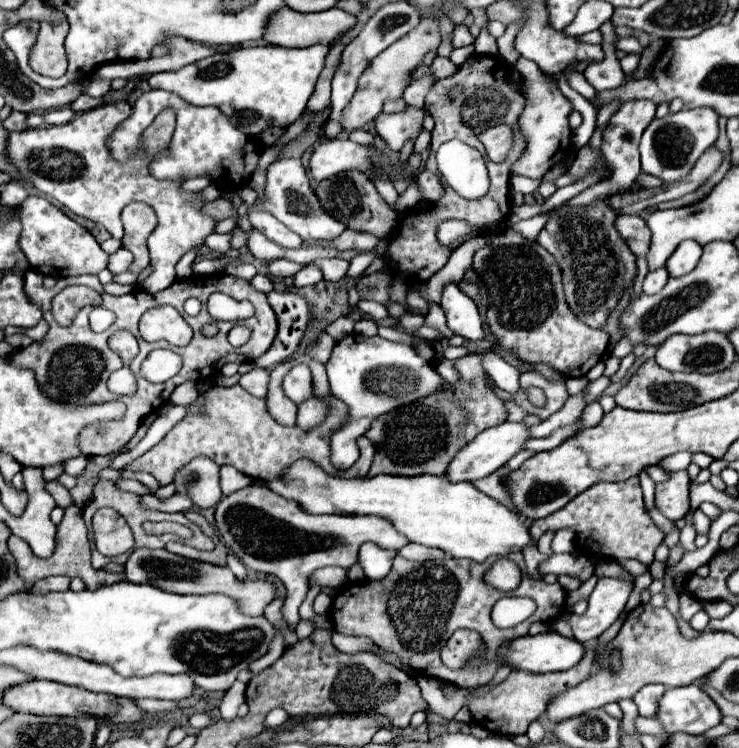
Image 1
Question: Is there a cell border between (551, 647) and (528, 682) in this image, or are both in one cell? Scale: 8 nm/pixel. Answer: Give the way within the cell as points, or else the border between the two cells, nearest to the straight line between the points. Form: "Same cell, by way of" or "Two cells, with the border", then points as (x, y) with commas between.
Two cells, with the border (514, 668), (535, 674), (567, 671), (573, 668), (573, 666), (577, 666), (584, 659), (587, 645)

